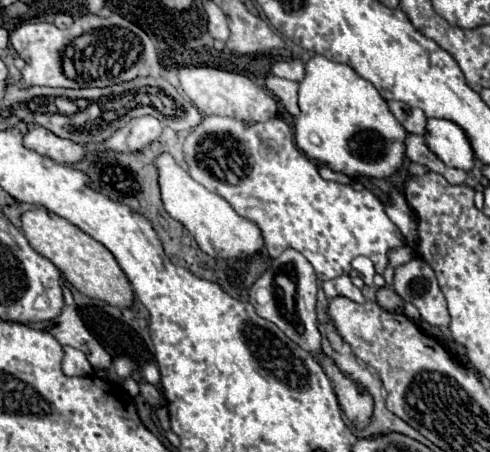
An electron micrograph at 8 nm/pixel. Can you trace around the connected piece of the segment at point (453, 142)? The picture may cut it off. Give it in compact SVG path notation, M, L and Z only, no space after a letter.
M430 118L426 124L426 144L430 150L450 168L462 168L472 170L474 166L474 152L468 144L468 136L464 130L450 122L450 120L438 120Z

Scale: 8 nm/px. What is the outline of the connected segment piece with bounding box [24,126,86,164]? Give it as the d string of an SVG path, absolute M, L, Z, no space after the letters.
M40 126L26 132L24 146L38 152L38 154L44 154L60 164L76 164L86 156L86 146L72 142L68 138L60 138Z

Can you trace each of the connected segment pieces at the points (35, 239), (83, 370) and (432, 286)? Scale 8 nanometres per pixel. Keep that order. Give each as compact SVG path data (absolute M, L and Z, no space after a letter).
M38 208L22 214L22 232L28 238L30 246L42 256L46 256L82 294L104 300L116 308L130 308L134 304L132 284L128 282L124 270L118 266L112 252L86 232L80 232L74 224Z
M64 346L64 360L62 360L62 372L66 376L92 376L94 368L88 362L86 354L82 350Z
M414 258L396 268L394 290L402 296L402 300L412 302L420 310L422 320L438 328L448 328L450 316L444 294L430 264L422 258Z

